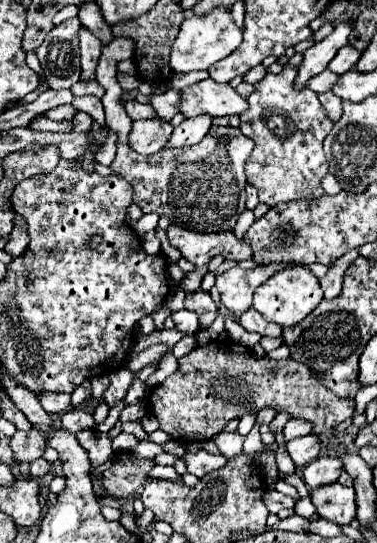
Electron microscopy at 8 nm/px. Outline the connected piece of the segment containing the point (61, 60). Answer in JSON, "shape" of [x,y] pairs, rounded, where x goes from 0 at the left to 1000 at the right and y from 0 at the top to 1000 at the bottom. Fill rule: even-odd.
{"shape":[[[207,31],[149,46],[122,76],[95,90],[127,157],[138,164],[186,164],[212,145],[207,98]]]}

